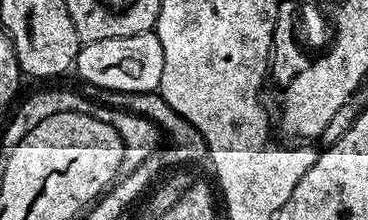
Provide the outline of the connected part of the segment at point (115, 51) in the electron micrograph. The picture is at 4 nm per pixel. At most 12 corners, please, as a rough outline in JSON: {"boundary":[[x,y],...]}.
{"boundary":[[154,32],[81,45],[75,73],[100,92],[156,92]]}

